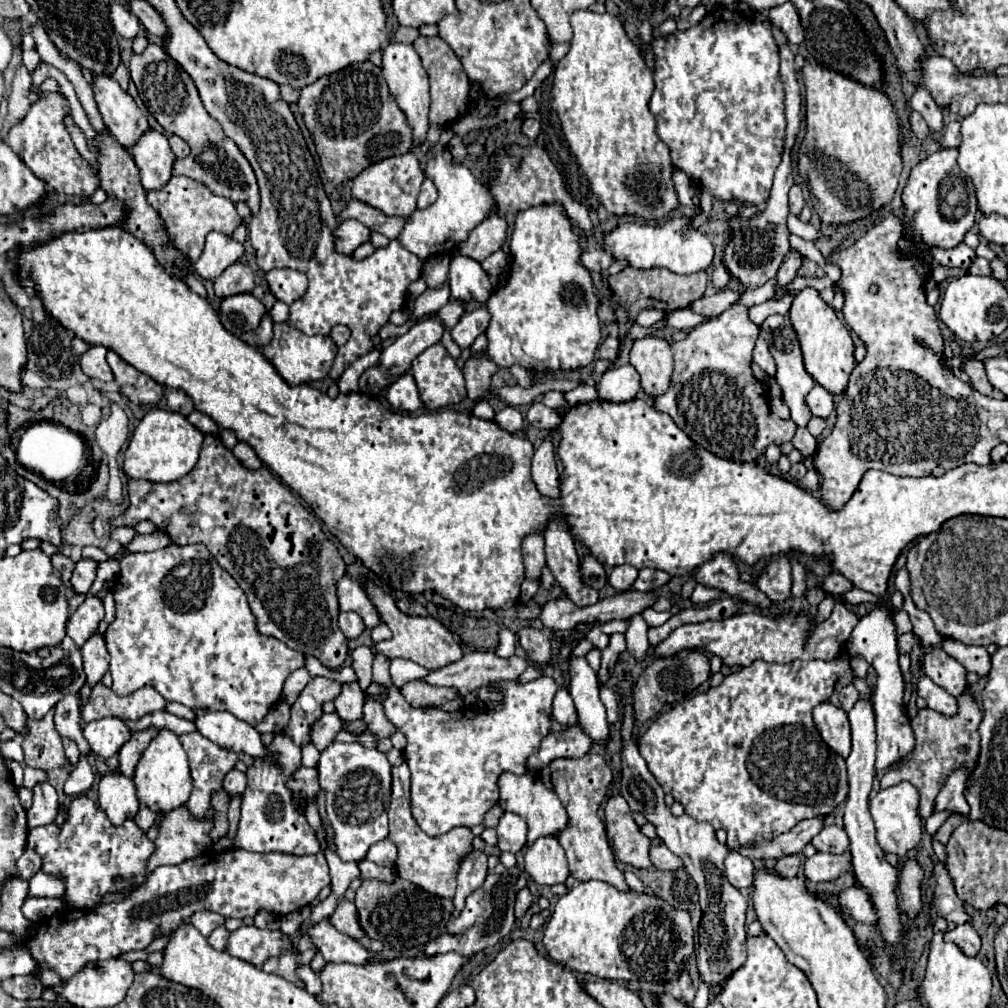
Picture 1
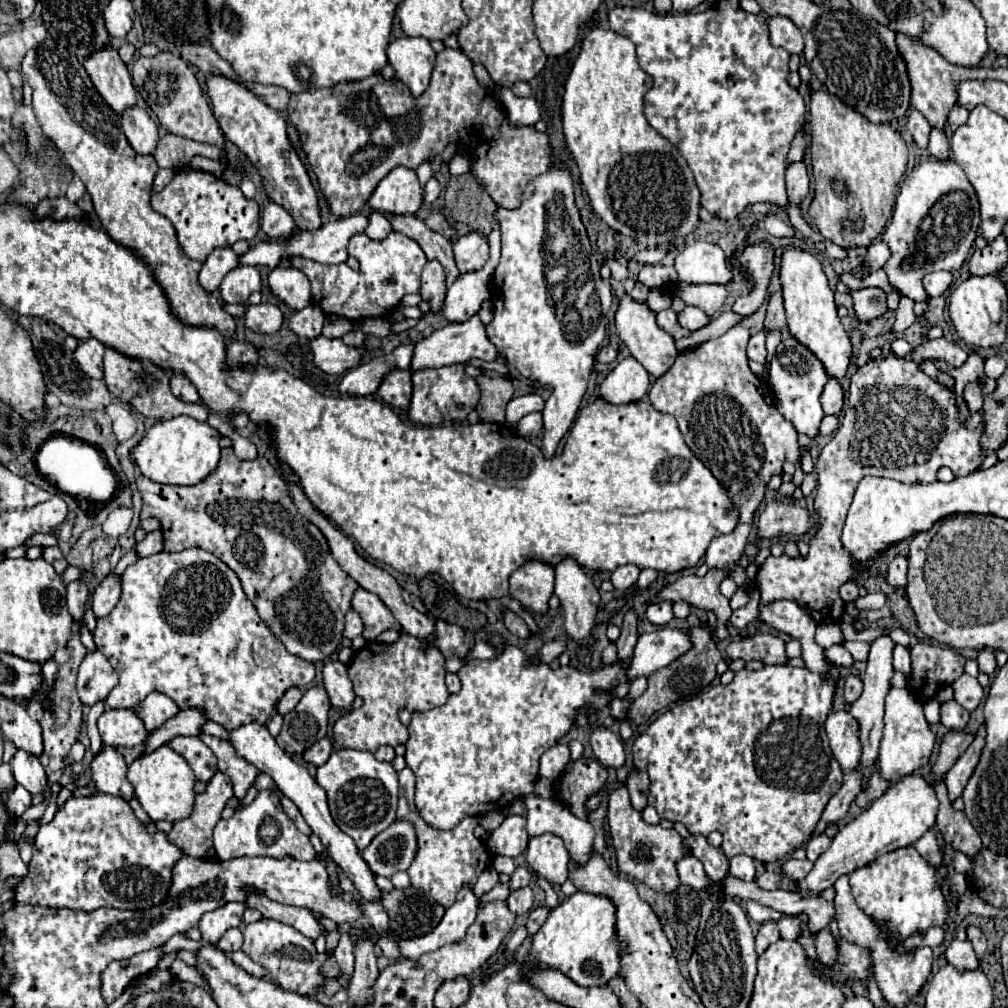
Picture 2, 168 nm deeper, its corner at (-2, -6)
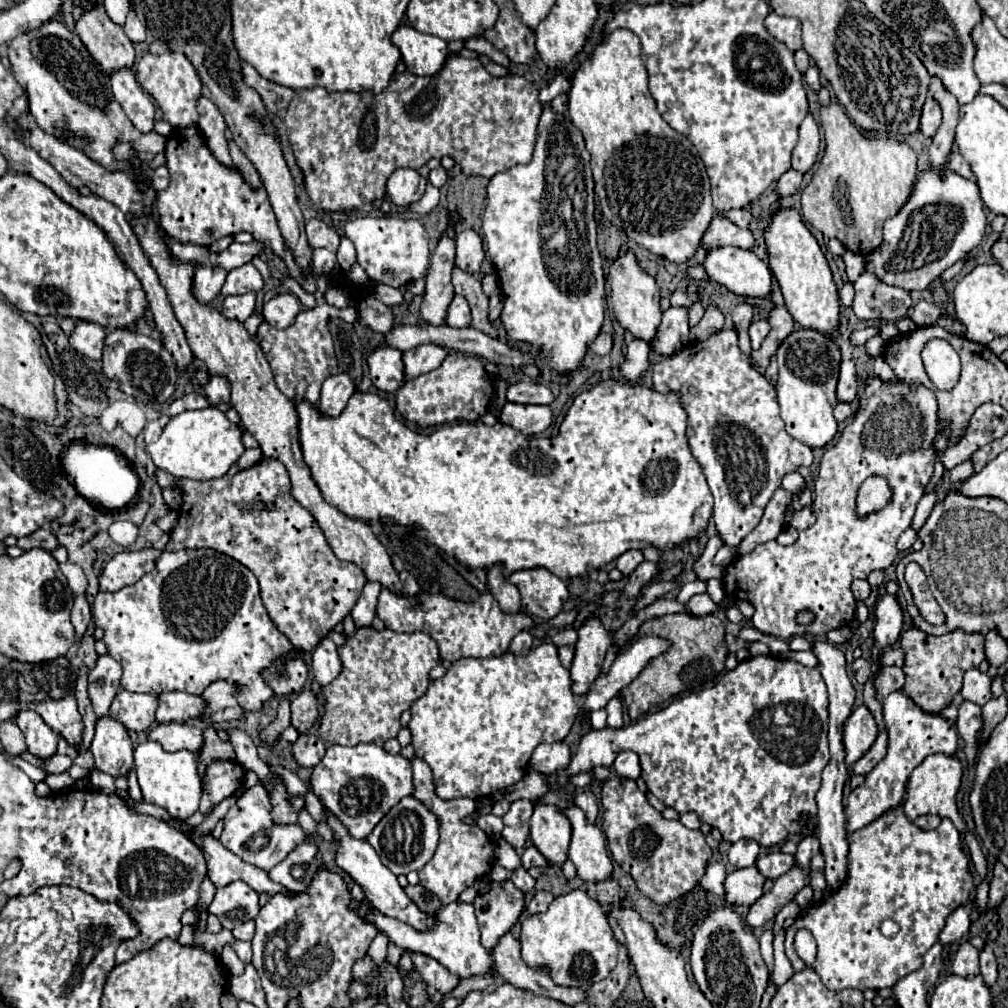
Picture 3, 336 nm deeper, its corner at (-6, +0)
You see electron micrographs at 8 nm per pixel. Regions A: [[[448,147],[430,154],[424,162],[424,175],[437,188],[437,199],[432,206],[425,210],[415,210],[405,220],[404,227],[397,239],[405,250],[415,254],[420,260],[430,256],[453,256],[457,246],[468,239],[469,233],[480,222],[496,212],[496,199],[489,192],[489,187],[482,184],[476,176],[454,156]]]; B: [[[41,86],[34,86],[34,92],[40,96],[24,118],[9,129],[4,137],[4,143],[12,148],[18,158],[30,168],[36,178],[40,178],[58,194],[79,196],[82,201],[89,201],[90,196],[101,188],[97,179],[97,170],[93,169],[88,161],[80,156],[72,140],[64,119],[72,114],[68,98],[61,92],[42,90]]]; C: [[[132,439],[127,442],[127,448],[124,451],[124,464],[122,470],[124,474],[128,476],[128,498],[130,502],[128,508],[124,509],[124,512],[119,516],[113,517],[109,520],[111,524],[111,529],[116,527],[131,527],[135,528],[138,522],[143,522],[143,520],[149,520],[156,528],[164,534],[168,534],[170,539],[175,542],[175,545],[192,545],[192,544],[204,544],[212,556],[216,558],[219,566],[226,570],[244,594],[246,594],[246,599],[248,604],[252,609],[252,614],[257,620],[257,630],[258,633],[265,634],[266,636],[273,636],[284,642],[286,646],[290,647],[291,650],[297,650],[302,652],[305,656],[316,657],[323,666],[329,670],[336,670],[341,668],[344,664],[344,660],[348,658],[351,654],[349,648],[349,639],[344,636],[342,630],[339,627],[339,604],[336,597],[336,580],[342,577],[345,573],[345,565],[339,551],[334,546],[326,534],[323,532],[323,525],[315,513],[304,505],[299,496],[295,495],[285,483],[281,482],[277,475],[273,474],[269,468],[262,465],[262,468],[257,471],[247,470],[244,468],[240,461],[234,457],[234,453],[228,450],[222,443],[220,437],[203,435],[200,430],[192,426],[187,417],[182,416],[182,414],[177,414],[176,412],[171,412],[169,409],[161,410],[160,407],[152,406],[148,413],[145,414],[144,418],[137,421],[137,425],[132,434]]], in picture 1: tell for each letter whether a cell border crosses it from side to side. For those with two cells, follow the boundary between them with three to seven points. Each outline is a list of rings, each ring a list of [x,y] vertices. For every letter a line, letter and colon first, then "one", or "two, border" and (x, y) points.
A: one
B: one
C: two, border (204, 435), (197, 461), (186, 475), (167, 482), (132, 478), (129, 480)

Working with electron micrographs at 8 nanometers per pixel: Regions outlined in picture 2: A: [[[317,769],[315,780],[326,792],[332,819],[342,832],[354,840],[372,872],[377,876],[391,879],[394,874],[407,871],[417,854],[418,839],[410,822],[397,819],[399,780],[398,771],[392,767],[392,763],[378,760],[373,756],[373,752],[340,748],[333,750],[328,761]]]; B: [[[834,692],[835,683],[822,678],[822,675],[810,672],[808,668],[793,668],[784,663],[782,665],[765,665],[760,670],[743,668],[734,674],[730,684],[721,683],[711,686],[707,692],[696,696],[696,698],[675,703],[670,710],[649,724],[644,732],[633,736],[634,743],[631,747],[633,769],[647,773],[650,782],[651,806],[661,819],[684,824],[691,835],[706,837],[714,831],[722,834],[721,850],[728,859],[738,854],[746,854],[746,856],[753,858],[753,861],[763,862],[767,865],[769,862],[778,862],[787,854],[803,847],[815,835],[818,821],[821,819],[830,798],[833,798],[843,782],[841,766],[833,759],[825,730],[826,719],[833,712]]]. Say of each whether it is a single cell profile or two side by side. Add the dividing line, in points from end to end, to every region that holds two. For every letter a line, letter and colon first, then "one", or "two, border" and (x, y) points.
A: two, border (397, 819), (378, 833), (361, 853)
B: one

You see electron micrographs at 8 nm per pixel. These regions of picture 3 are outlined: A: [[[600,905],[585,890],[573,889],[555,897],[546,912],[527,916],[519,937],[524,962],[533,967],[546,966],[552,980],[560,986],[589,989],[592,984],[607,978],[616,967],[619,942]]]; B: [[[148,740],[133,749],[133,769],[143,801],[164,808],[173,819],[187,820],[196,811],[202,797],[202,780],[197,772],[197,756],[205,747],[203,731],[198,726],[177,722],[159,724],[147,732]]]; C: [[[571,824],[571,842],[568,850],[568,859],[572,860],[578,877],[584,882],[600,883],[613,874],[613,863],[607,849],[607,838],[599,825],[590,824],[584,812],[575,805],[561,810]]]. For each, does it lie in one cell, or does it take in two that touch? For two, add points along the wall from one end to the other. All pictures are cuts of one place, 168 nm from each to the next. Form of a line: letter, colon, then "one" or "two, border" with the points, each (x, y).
A: one
B: two, border (148, 739), (156, 741), (165, 750), (189, 750), (195, 755)
C: one

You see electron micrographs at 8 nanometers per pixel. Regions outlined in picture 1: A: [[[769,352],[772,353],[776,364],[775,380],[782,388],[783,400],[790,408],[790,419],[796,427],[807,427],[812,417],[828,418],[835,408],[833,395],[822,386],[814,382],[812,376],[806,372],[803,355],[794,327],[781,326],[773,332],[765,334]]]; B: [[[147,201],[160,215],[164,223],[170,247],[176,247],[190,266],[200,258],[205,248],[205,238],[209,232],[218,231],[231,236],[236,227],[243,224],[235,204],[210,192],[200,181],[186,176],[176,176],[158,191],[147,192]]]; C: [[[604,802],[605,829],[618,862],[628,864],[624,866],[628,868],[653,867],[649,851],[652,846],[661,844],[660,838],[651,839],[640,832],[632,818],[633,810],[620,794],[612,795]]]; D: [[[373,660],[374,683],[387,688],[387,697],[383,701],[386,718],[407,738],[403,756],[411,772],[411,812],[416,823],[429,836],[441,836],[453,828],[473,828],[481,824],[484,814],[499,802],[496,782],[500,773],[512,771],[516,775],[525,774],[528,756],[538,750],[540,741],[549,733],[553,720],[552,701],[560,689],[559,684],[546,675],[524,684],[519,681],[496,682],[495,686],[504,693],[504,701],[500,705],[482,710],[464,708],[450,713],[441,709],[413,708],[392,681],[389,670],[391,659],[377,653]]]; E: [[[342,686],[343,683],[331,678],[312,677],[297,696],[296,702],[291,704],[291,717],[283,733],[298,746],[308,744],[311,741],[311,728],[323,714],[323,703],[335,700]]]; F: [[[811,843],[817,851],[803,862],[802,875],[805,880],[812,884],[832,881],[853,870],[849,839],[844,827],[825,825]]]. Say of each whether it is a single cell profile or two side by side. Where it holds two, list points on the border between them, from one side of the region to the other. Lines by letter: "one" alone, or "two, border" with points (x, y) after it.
A: two, border (816, 384), (805, 395), (804, 399), (813, 416)
B: one
C: one
D: one
E: one
F: two, border (816, 851), (836, 854), (848, 851)

